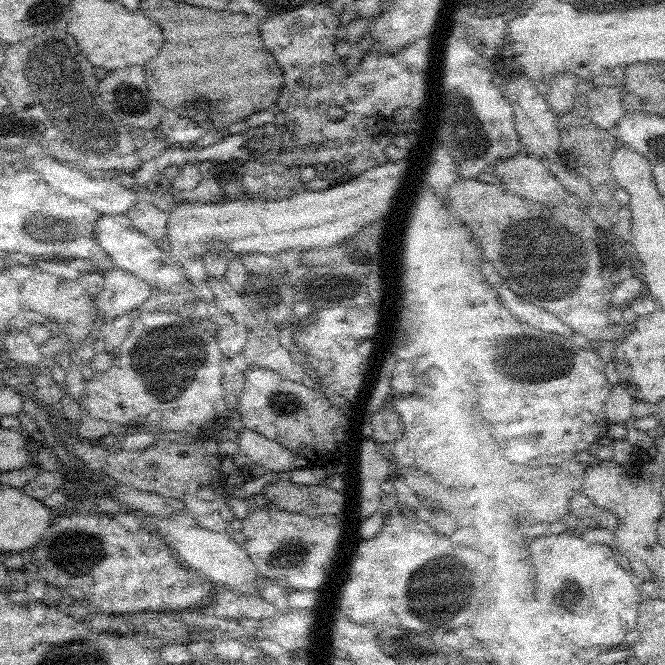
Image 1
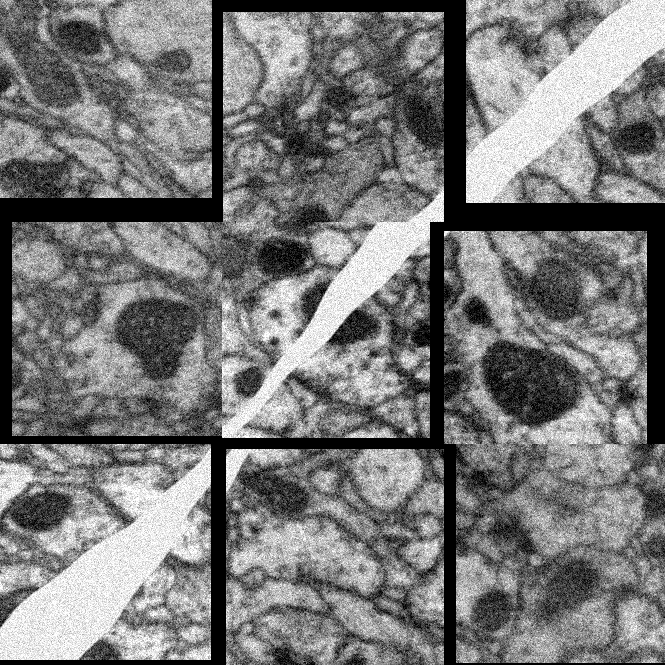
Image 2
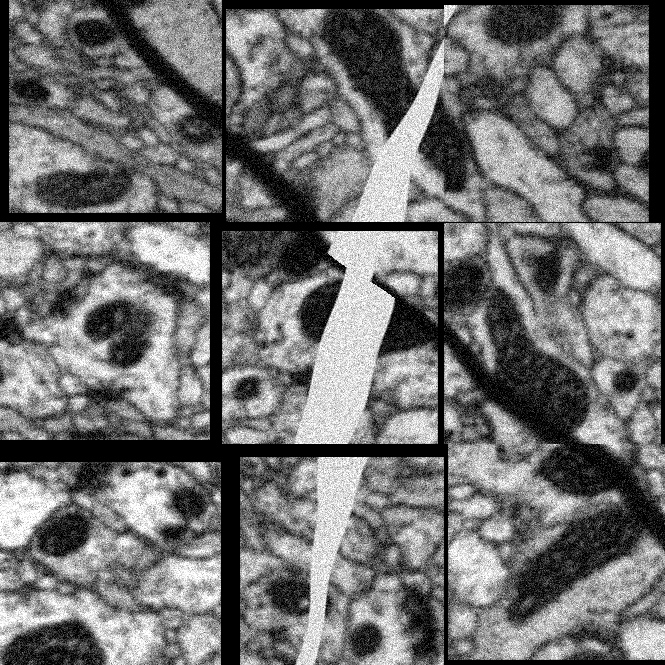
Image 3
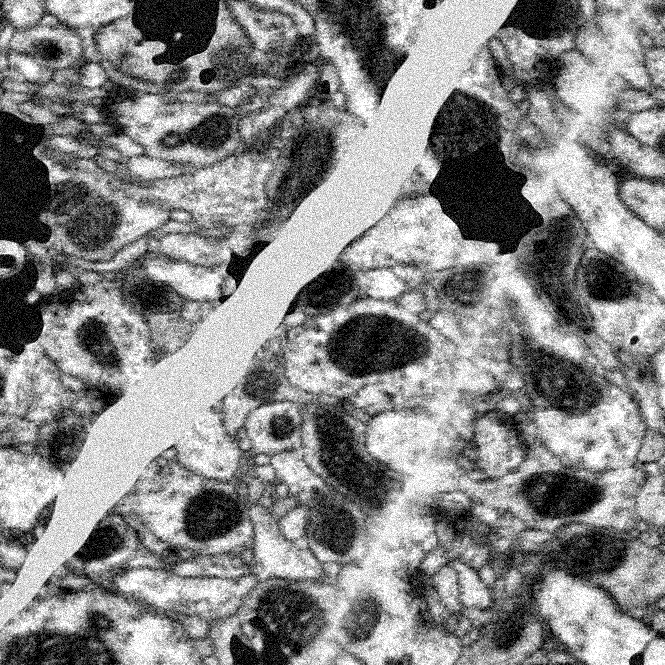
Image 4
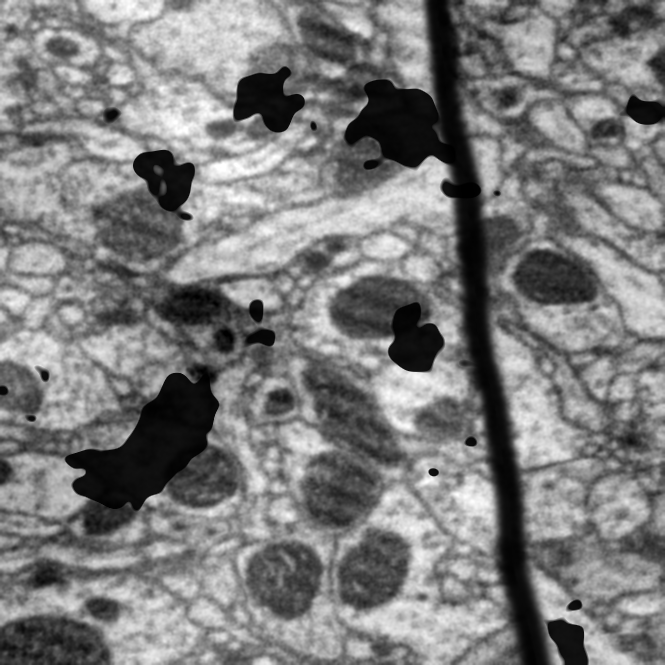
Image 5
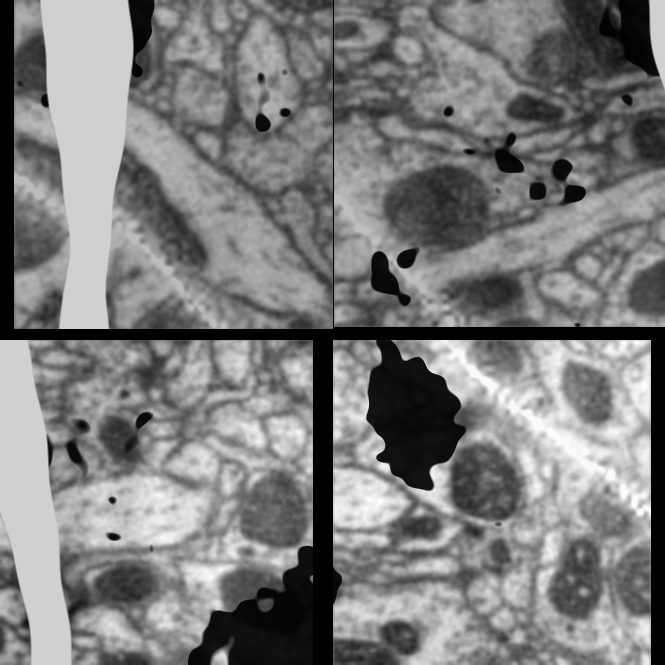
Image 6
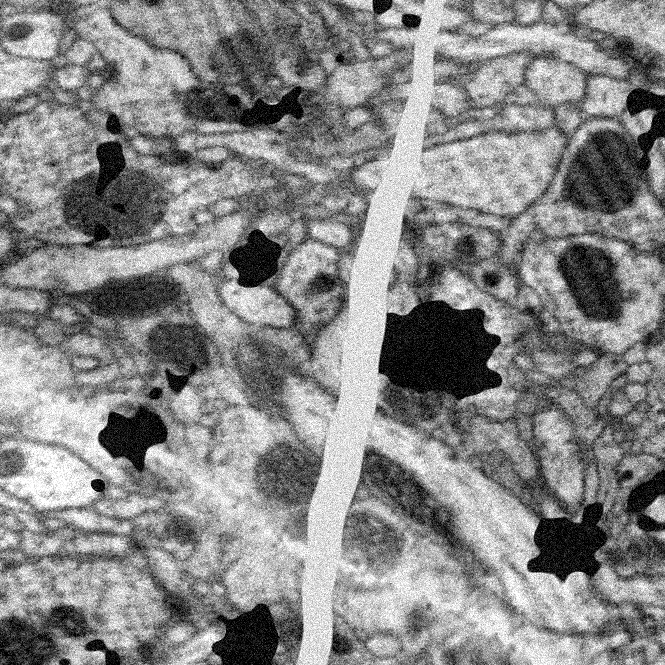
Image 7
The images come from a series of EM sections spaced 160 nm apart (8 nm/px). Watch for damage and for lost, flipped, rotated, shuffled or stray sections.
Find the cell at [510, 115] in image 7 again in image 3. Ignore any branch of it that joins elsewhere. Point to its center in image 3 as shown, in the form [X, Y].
[509, 214]

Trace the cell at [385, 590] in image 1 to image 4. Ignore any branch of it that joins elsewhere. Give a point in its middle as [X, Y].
[474, 594]

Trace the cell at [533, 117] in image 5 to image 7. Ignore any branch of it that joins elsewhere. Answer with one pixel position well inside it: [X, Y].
[555, 81]

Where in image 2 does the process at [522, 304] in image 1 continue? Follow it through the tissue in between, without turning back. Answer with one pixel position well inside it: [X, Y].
[586, 364]

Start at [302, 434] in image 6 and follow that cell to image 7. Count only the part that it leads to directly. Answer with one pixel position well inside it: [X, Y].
[605, 97]

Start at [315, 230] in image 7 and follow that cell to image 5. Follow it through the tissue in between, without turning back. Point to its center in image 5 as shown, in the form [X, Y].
[383, 247]

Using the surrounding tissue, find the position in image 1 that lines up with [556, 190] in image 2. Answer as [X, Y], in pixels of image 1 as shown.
[490, 178]

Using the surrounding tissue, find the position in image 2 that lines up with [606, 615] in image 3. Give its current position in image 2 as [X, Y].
[602, 650]

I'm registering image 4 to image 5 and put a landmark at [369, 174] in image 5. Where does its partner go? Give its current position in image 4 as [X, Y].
[320, 168]

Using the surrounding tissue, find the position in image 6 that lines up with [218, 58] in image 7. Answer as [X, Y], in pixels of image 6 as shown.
[539, 54]

